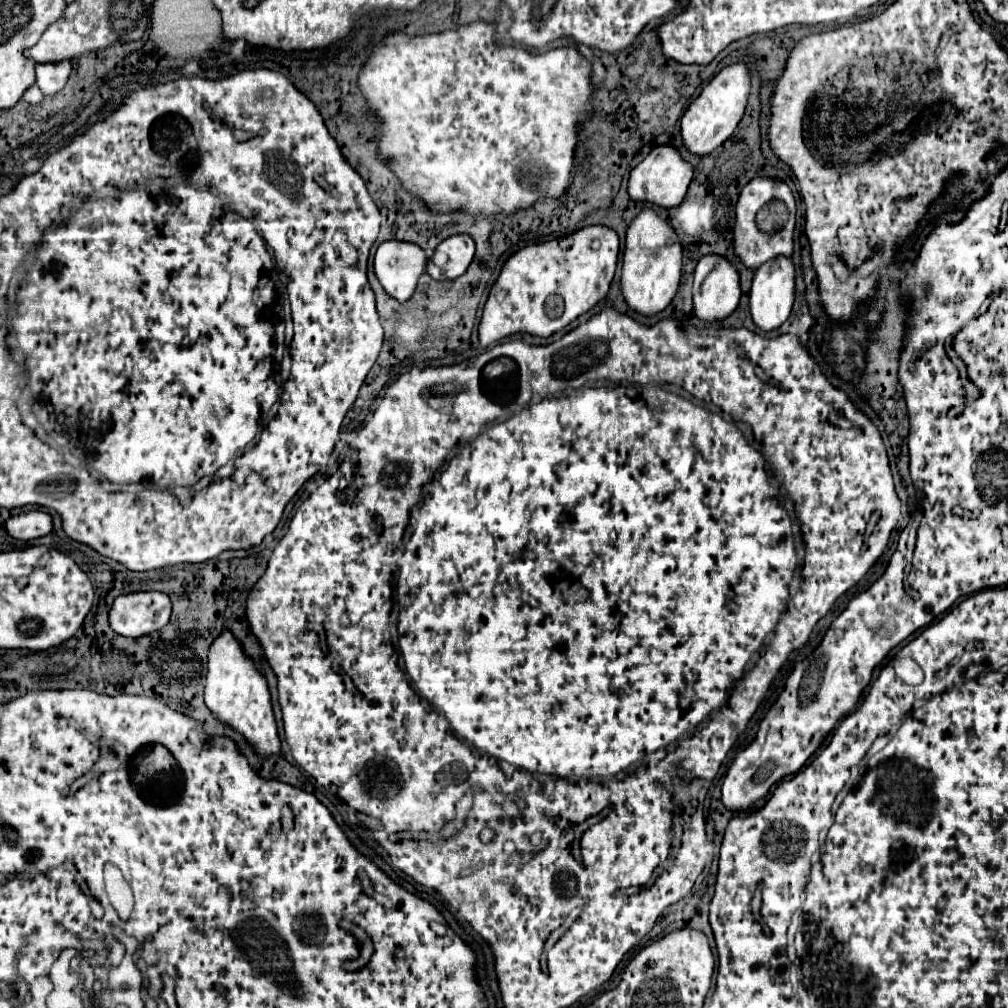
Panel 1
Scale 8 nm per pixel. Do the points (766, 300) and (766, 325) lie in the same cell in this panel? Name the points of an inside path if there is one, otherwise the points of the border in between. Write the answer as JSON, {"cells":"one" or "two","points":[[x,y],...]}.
{"cells":"one","points":[[766,313]]}

